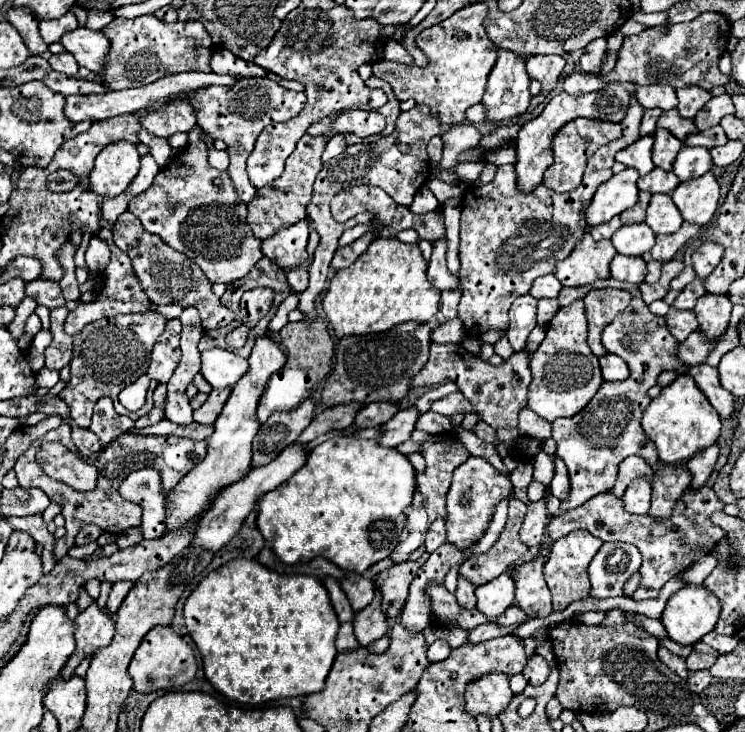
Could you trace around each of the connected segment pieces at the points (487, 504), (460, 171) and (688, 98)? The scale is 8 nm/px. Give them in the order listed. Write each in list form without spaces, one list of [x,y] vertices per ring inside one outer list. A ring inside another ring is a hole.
[[[470,457],[462,463],[452,477],[452,485],[448,491],[448,517],[446,517],[446,541],[458,549],[472,547],[480,541],[484,531],[490,525],[496,505],[512,495],[512,481],[496,471],[486,459]]]
[[[481,161],[480,163],[465,162],[459,164],[454,168],[454,172],[468,184],[473,184],[473,182],[479,177],[482,169],[486,166],[486,161]]]
[[[682,87],[682,89],[676,91],[676,95],[678,95],[678,101],[680,101],[678,103],[680,115],[690,117],[690,119],[712,99],[712,95],[704,89],[700,89],[700,87]]]

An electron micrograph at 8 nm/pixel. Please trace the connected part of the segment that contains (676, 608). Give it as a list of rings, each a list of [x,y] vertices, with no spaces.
[[[682,587],[662,613],[662,625],[678,645],[694,645],[710,633],[720,617],[718,599],[704,587]]]

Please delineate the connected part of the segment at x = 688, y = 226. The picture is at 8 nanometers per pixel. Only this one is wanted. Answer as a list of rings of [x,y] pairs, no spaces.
[[[682,223],[682,227],[676,231],[676,233],[672,233],[672,235],[656,235],[656,245],[648,251],[648,253],[644,253],[642,257],[646,259],[646,261],[650,261],[650,259],[658,259],[658,261],[670,261],[674,255],[676,255],[676,251],[688,241],[688,239],[692,239],[692,237],[696,237],[700,233],[700,225],[694,225],[694,223]]]

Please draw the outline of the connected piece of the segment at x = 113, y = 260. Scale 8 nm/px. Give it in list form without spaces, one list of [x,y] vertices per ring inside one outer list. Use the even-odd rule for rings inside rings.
[[[104,227],[104,229],[98,233],[98,237],[100,237],[102,241],[106,241],[106,245],[110,247],[112,257],[110,257],[110,263],[108,263],[106,271],[102,273],[102,285],[100,285],[100,289],[96,291],[96,293],[98,293],[98,301],[94,301],[94,303],[80,303],[74,311],[68,313],[66,325],[64,325],[64,331],[66,331],[68,335],[76,335],[84,325],[88,325],[88,323],[92,323],[92,321],[98,321],[98,319],[102,319],[102,317],[116,317],[116,315],[120,315],[120,313],[144,313],[144,311],[150,311],[148,307],[152,305],[152,303],[148,303],[148,299],[144,299],[144,291],[140,291],[140,283],[138,283],[138,279],[136,279],[136,275],[134,275],[134,271],[132,271],[130,259],[124,255],[124,251],[120,251],[120,249],[114,245],[110,227]]]

